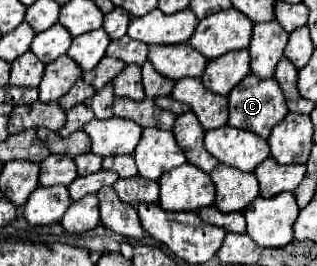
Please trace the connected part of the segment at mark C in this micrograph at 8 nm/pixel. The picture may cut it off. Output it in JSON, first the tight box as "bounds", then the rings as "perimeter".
{"bounds":[229,74,287,138],"perimeter":[[[255,74],[245,76],[229,94],[229,126],[251,130],[261,138],[269,138],[271,128],[287,116],[287,102],[281,86],[275,78],[257,78]]]}

